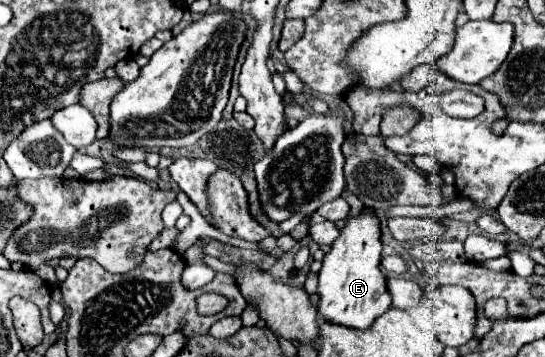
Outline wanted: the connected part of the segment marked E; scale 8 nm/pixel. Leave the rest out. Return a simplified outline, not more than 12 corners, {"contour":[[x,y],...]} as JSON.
{"contour":[[349,217],[323,257],[319,315],[367,329],[389,309],[381,219]]}

